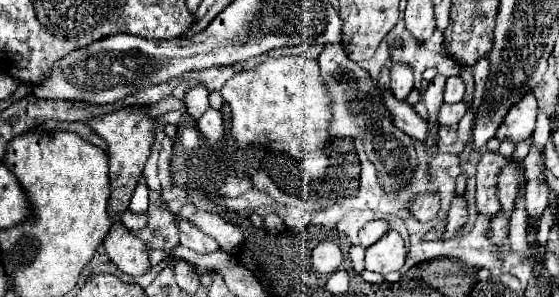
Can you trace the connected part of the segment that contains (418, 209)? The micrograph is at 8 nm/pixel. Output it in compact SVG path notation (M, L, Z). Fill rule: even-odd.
M425 191L419 193L417 197L413 197L413 201L409 203L409 211L411 215L421 221L421 223L431 223L435 221L437 213L439 213L439 193L437 191Z

